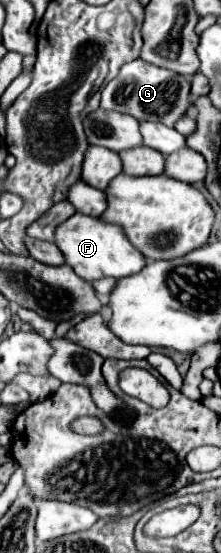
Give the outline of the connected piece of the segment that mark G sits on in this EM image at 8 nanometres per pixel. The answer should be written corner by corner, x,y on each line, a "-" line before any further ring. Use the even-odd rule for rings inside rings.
141,59
123,65
119,75
111,79
101,93
101,109
127,113
139,121
157,121
167,127
173,127
175,121
187,111
187,107
189,107
189,81
179,73
155,67
-
121,83
123,83
123,97
121,97

